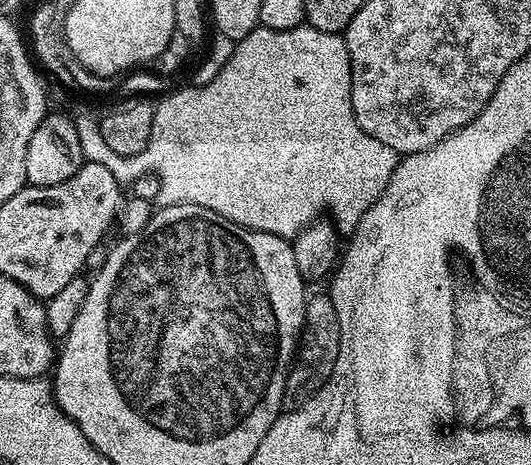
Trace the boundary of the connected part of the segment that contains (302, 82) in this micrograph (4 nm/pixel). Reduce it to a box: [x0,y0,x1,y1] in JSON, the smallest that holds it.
[74,25,401,241]

